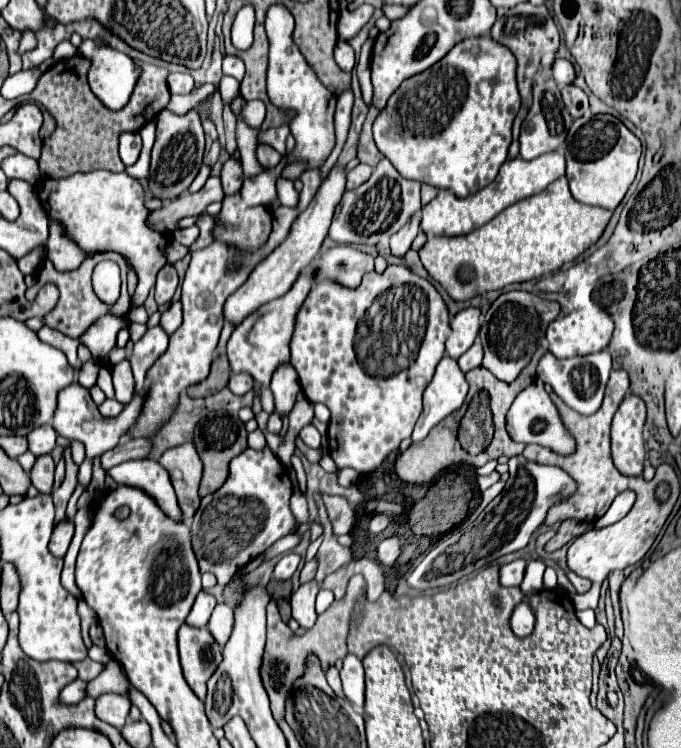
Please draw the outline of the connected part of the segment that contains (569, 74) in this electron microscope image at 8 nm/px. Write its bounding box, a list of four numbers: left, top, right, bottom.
[552,58,576,84]

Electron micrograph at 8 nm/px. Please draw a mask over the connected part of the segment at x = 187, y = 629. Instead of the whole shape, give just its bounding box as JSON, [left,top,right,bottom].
[178,624,222,700]

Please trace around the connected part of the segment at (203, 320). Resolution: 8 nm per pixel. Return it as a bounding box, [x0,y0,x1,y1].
[128,168,322,438]

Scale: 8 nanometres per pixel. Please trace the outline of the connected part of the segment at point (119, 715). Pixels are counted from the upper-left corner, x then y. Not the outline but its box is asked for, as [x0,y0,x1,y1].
[96,694,130,730]

